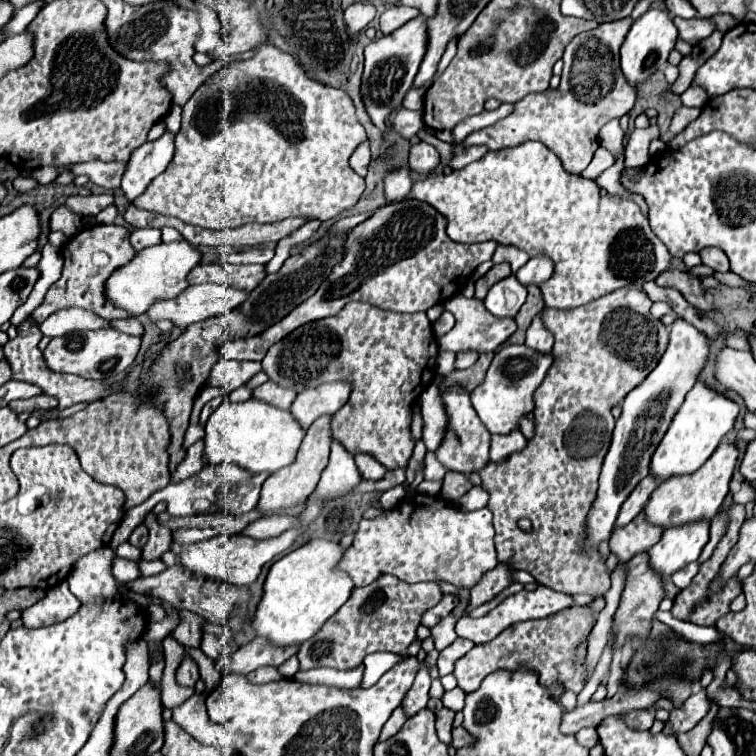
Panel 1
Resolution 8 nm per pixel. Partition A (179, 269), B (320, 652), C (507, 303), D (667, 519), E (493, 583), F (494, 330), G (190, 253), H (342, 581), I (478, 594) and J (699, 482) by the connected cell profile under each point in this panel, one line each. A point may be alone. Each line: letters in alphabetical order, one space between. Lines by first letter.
A G
B
C
D J
E I
F
H

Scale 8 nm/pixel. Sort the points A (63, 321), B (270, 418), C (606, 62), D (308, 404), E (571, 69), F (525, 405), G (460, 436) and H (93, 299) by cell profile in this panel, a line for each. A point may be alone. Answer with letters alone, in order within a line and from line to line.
A
B
C E
D
F
G
H

